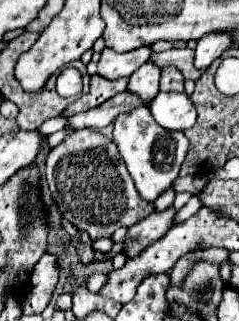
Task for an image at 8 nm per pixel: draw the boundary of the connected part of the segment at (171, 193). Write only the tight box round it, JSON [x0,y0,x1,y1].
[154,188,175,211]

